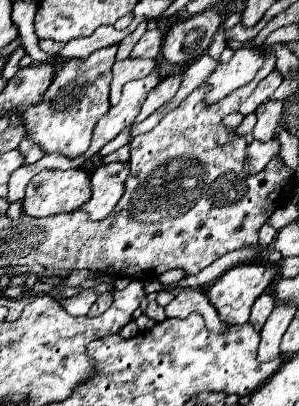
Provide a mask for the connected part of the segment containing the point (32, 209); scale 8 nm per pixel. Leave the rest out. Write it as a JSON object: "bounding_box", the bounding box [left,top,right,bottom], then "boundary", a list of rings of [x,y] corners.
{"bounding_box":[23,170,91,218],"boundary":[[[43,170],[27,186],[25,198],[23,198],[23,214],[43,218],[43,216],[55,216],[61,212],[73,212],[79,210],[81,204],[91,200],[91,184],[85,170]]]}

